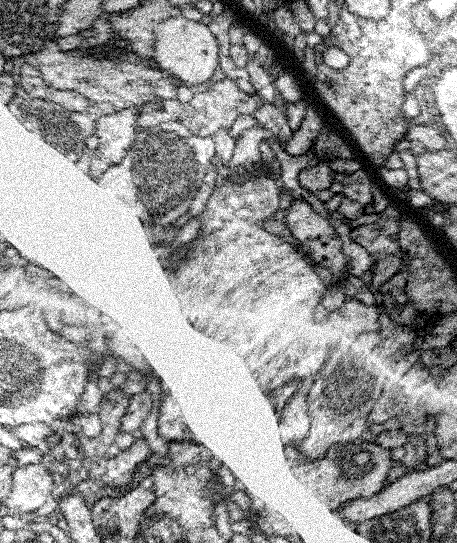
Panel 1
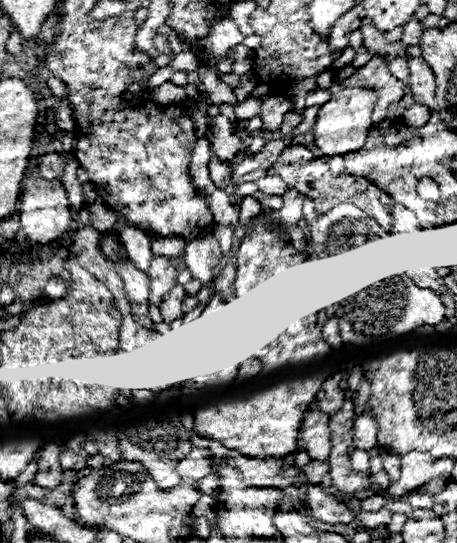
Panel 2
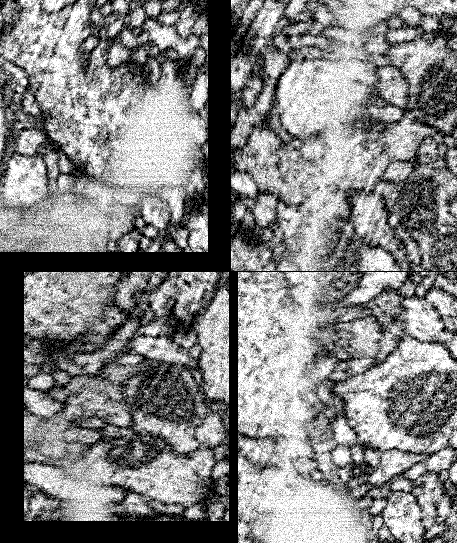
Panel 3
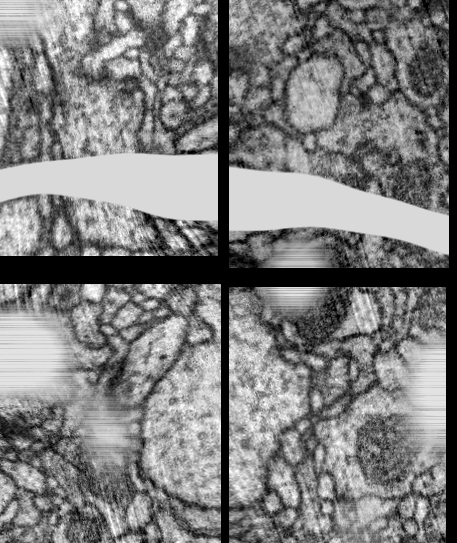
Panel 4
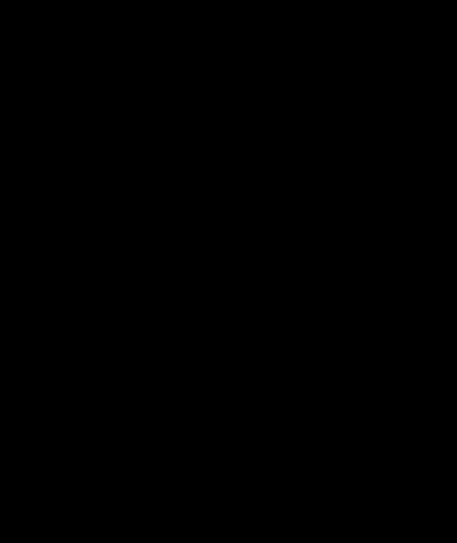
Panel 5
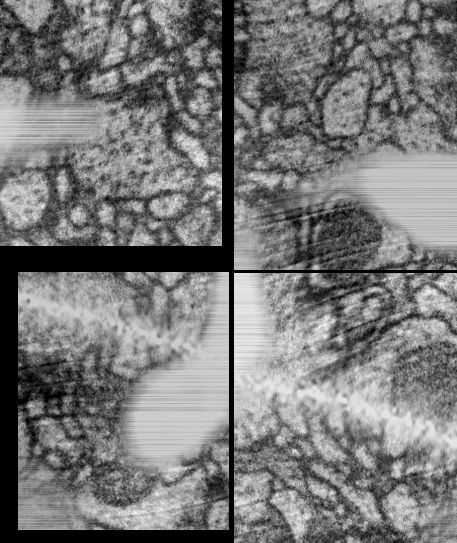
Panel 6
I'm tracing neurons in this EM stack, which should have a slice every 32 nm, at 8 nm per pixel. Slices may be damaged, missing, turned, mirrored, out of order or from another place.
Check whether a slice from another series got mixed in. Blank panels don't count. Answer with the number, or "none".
none

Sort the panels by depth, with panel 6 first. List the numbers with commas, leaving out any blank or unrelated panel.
6, 4, 2, 3, 1

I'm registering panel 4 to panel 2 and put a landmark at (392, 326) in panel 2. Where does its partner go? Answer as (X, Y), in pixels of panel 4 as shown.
(330, 332)

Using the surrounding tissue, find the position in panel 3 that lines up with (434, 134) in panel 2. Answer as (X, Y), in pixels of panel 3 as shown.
(405, 128)

